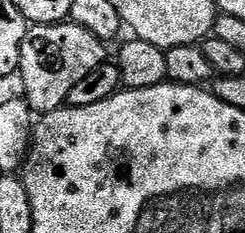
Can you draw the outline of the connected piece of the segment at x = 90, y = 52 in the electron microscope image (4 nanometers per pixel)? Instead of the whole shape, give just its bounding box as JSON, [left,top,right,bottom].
[17,20,108,112]

